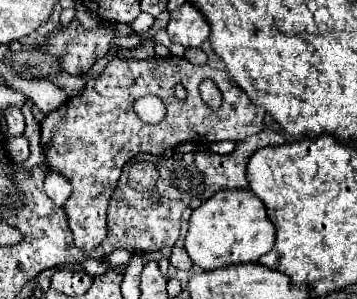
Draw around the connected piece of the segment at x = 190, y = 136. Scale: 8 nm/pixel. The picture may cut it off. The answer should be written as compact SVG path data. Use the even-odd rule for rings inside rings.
M178 56L150 60L112 58L96 80L90 80L78 96L68 98L58 110L50 112L40 126L40 146L44 150L48 170L62 174L72 184L72 194L64 202L62 210L74 234L74 244L86 252L98 247L106 238L108 200L116 188L122 166L134 154L164 154L164 150L176 148L182 142L240 142L262 130L264 114L266 110L252 104L244 90L240 90L240 86L236 86L226 72L208 64L190 64L186 58ZM206 78L212 78L222 92L222 106L218 112L210 112L210 108L200 98L198 84ZM178 82L188 90L186 102L178 102L174 98L172 88ZM146 94L158 96L166 106L164 120L154 126L144 124L132 110L132 102Z

